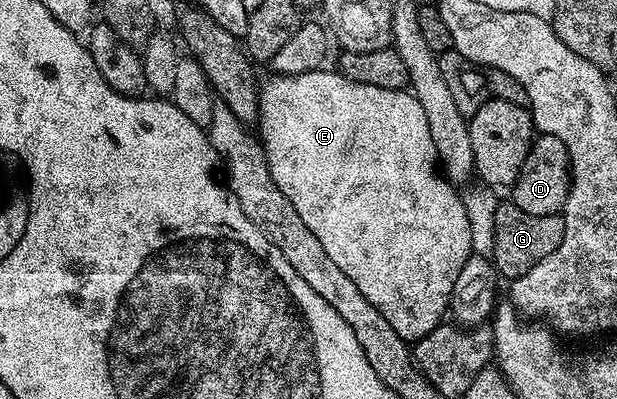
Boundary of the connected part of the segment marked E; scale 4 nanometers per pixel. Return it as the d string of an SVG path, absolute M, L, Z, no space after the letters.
M317 70L306 74L294 74L293 76L273 75L273 80L263 81L260 88L260 114L258 125L260 133L258 139L264 146L266 162L270 166L270 174L274 182L278 182L278 190L290 198L290 206L298 210L298 218L310 226L310 234L322 242L322 250L330 254L331 260L342 269L342 274L366 294L370 306L374 306L398 330L398 334L404 340L415 342L430 334L445 319L452 302L452 291L458 274L462 274L462 266L474 254L470 240L470 219L467 217L465 197L456 192L457 189L448 181L438 167L436 151L434 150L434 138L430 138L430 125L426 122L426 114L418 98L408 90L386 90L382 86L366 86L360 82L354 82L350 78L341 75L338 70L324 72Z

